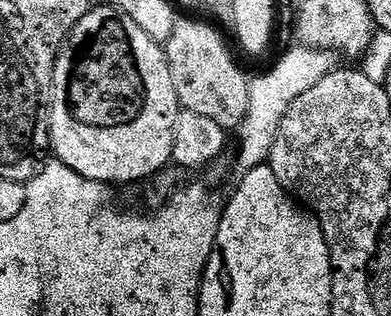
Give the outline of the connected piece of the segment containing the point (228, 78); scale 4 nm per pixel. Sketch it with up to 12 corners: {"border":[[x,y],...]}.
{"border":[[205,19],[164,42],[184,112],[226,131],[250,109],[250,78]]}

